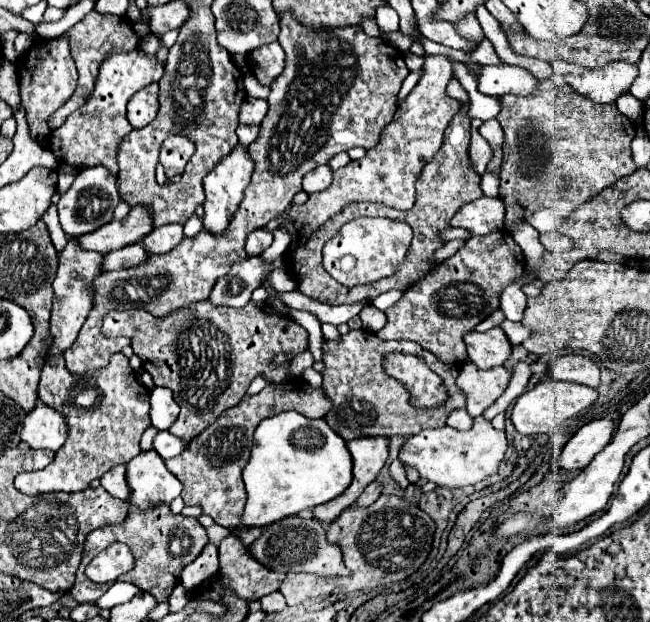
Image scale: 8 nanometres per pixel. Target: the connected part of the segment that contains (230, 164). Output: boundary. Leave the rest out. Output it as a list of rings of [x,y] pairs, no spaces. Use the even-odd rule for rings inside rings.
[[[238,145],[228,157],[224,157],[206,177],[204,177],[204,193],[206,193],[206,201],[204,201],[204,229],[212,235],[224,235],[224,231],[228,229],[228,223],[232,221],[232,215],[238,211],[242,197],[244,197],[244,189],[250,183],[250,175],[254,171],[254,161],[250,159],[248,151],[244,151],[242,145]]]

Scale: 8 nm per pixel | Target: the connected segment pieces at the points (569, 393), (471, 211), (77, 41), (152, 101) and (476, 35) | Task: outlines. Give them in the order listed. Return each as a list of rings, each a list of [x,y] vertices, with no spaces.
[[[546,377],[534,389],[530,389],[518,397],[518,401],[512,409],[512,423],[514,423],[516,431],[522,435],[548,433],[548,431],[556,429],[558,425],[562,425],[566,419],[574,417],[576,413],[580,413],[582,409],[592,405],[596,401],[596,397],[598,397],[598,393],[592,387],[584,387],[584,385],[572,383],[572,381],[556,381],[552,377]]]
[[[486,197],[466,203],[456,211],[452,217],[452,227],[464,227],[472,231],[472,235],[488,235],[494,231],[500,231],[504,227],[504,215],[506,207],[498,197]]]
[[[90,11],[82,21],[78,21],[70,31],[70,47],[72,47],[72,57],[74,61],[78,63],[78,87],[76,91],[72,93],[72,97],[52,115],[50,119],[50,127],[52,129],[58,129],[66,119],[68,115],[72,115],[78,107],[82,107],[88,97],[92,95],[94,91],[94,83],[96,83],[96,77],[98,77],[98,69],[100,65],[114,53],[128,53],[128,51],[134,51],[138,47],[138,35],[132,31],[130,23],[124,19],[124,17],[114,17],[114,15],[100,15],[98,11]]]
[[[158,83],[144,87],[128,103],[128,121],[134,129],[146,127],[158,113]]]
[[[466,15],[464,19],[460,19],[460,23],[454,23],[456,31],[460,35],[464,35],[464,39],[468,39],[470,43],[474,43],[474,47],[480,45],[480,41],[484,39],[484,33],[482,33],[482,27],[476,19],[476,15]]]

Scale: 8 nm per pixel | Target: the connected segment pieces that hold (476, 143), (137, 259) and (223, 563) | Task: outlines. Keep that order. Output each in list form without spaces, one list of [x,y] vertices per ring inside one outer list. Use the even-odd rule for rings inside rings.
[[[472,119],[472,141],[470,141],[470,159],[472,159],[472,165],[474,165],[474,171],[476,173],[484,173],[486,165],[492,161],[492,149],[490,145],[480,137],[478,133],[478,127],[482,125],[480,119]]]
[[[134,243],[128,245],[120,251],[112,251],[108,255],[104,255],[104,271],[114,271],[114,269],[130,269],[134,265],[140,265],[144,261],[148,261],[152,253],[142,245],[142,243]]]
[[[236,535],[222,539],[220,547],[220,583],[232,589],[244,601],[256,601],[280,589],[284,575],[266,569],[252,559],[248,547]]]

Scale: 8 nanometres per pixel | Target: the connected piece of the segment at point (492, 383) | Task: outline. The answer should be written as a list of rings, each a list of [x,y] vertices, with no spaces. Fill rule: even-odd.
[[[466,361],[462,367],[460,367],[460,373],[458,373],[458,379],[456,379],[456,385],[464,391],[466,395],[466,411],[470,413],[470,417],[478,417],[482,415],[506,389],[510,381],[510,371],[506,367],[494,367],[494,369],[478,369],[472,361]]]

